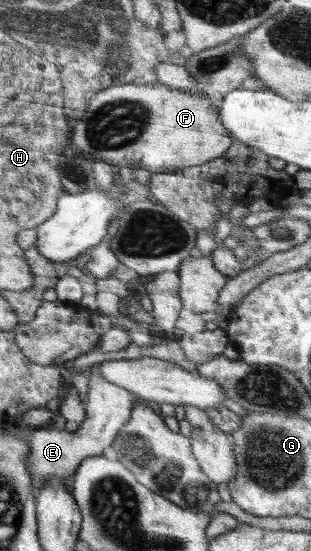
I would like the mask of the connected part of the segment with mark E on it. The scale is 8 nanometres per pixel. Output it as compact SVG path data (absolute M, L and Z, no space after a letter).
M97 364L90 367L89 390L84 401L85 410L88 416L84 424L77 431L70 432L59 429L32 429L28 430L25 440L29 443L29 474L34 478L40 478L42 482L49 478L59 478L67 480L81 466L81 462L86 458L105 454L117 437L118 431L129 421L134 403L140 401L138 395L108 382L97 370Z

